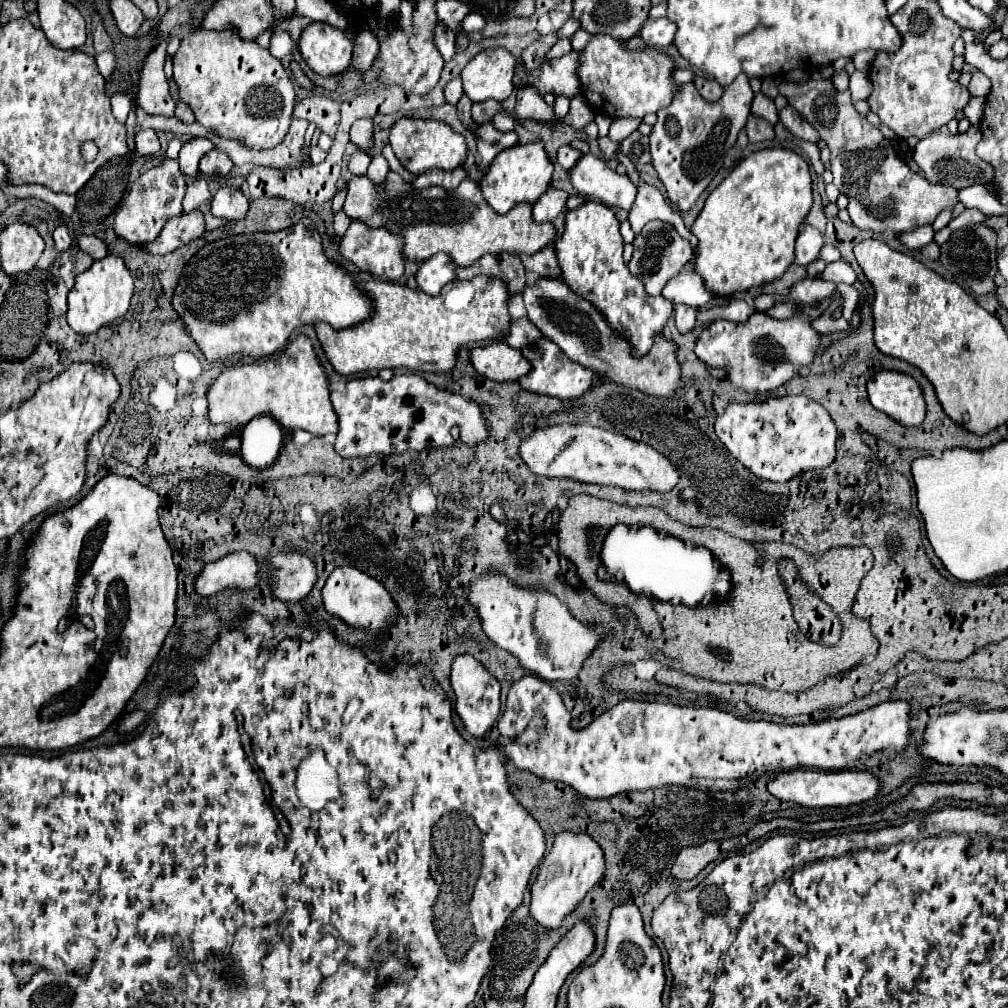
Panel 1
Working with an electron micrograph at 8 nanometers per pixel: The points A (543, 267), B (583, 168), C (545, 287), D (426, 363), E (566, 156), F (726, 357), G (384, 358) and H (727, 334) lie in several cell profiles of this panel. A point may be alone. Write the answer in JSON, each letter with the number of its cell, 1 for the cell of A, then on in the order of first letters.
{"A":1,"B":2,"C":3,"D":4,"E":5,"F":6,"G":4,"H":6}

